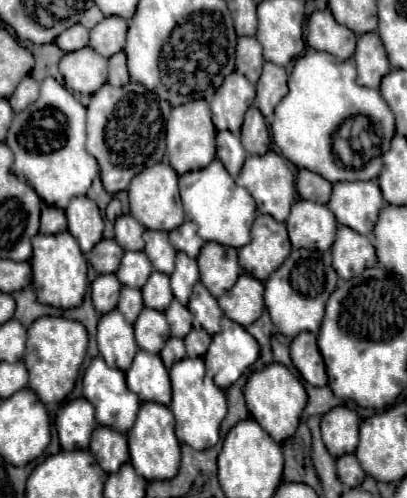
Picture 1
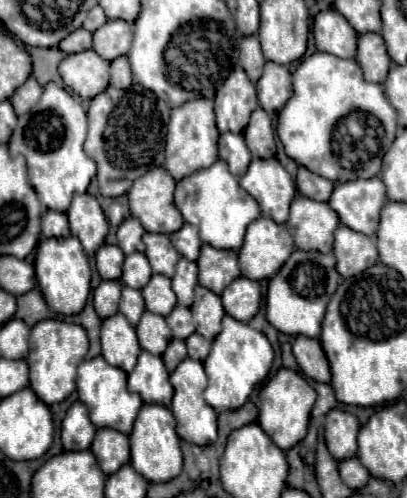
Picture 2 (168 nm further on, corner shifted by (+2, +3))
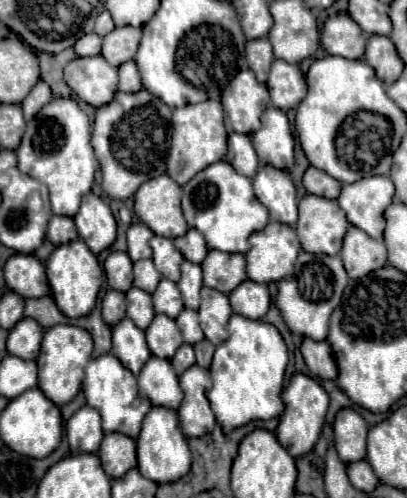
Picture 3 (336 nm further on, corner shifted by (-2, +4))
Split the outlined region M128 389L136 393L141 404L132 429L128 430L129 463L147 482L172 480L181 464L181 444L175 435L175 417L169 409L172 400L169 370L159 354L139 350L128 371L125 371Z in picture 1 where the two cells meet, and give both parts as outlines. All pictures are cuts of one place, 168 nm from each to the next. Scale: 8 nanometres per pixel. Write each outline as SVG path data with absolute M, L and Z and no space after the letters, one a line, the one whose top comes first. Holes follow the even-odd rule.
M139 350L128 371L125 371L128 389L136 393L141 402L156 402L170 406L172 400L169 370L159 354Z
M141 402L137 419L128 430L129 463L147 482L172 480L181 464L181 444L175 435L175 417L169 406Z

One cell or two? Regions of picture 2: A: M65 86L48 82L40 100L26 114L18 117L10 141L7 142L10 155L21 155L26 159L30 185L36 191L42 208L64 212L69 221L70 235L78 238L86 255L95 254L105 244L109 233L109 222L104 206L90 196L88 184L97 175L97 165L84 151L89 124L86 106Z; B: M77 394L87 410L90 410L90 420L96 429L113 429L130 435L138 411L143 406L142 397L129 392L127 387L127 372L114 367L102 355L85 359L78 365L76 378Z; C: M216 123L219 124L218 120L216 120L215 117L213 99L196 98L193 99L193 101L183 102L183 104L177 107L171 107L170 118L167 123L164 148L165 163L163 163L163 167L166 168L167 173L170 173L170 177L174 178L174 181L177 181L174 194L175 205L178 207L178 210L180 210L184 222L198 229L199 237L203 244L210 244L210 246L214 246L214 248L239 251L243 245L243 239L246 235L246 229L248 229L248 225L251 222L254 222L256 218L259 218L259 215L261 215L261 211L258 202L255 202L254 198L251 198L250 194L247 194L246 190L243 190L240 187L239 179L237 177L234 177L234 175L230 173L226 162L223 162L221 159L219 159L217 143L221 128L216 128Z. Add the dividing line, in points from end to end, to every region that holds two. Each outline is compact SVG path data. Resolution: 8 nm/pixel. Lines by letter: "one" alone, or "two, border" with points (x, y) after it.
A: two, border (88, 191), (76, 193), (71, 198), (65, 212)
B: one
C: two, border (218, 159), (209, 166), (198, 169), (177, 181)

